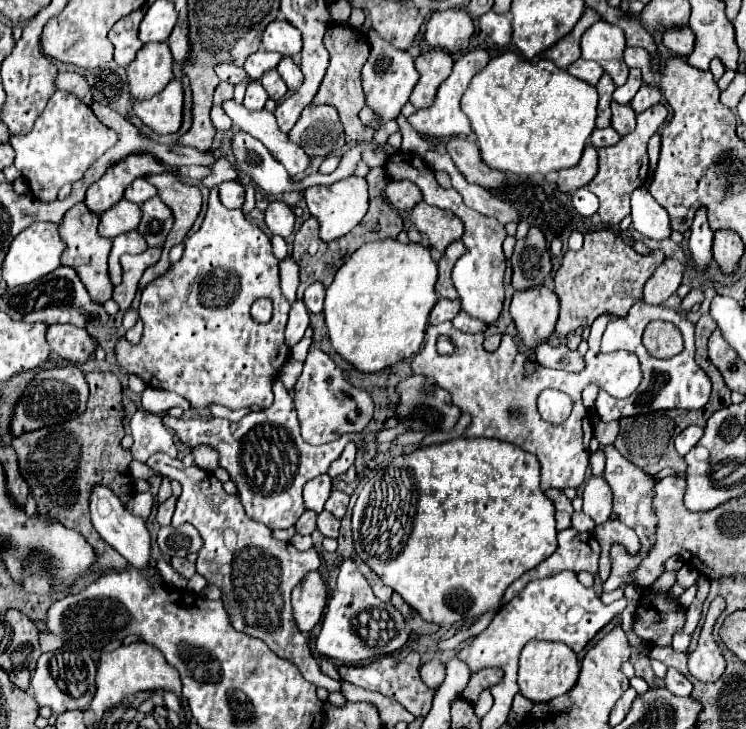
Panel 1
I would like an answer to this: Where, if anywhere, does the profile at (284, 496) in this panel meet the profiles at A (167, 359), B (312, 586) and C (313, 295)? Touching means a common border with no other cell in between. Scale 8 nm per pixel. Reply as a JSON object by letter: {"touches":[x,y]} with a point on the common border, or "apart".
{"A":{"touches":[273,395]},"B":"apart","C":"apart"}

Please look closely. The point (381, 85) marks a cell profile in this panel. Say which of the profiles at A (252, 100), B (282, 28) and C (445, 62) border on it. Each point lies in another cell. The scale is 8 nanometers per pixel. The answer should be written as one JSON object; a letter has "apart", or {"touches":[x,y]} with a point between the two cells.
{"A":"apart","B":"apart","C":{"touches":[417,80]}}

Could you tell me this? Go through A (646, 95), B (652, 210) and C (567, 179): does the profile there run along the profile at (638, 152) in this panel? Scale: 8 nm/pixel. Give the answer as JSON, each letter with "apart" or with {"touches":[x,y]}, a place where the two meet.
{"A":{"touches":[648,107]},"B":{"touches":[630,197]},"C":{"touches":[597,167]}}

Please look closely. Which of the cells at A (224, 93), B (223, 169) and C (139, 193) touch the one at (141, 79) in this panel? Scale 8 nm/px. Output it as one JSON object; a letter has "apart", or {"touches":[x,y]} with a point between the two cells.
{"A":"apart","B":"apart","C":"apart"}

